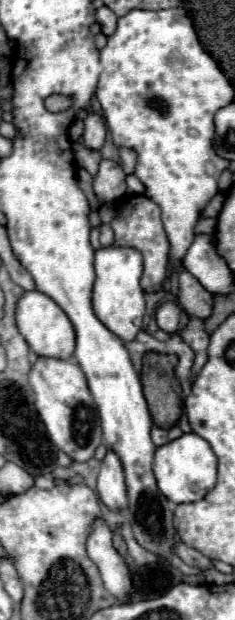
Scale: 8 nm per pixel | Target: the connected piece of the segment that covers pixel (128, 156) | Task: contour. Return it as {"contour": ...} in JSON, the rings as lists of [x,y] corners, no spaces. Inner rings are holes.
{"contour":[[[118,148],[118,152],[120,152],[120,164],[122,164],[122,168],[124,170],[134,170],[134,166],[136,166],[136,154],[134,154],[134,150],[130,150],[130,148]]]}

